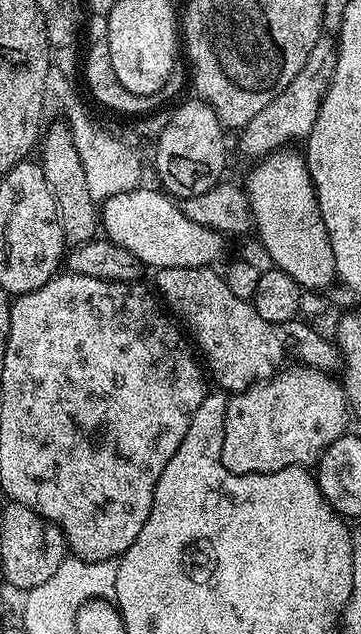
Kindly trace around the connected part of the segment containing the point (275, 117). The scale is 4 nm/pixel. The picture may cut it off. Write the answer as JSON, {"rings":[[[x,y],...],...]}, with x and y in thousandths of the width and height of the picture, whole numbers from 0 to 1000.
{"rings":[[[922,62],[881,63],[875,73],[864,73],[831,117],[820,117],[801,136],[765,156],[742,161],[742,167],[731,167],[731,174],[720,174],[720,180],[709,180],[698,192],[670,200],[659,233],[693,256],[712,256],[753,240],[812,229],[803,227],[812,221],[845,222],[859,213],[864,199],[875,199],[875,180],[886,180],[886,167],[914,134],[934,90],[936,79]]]}

